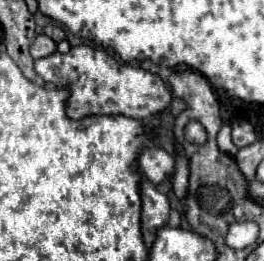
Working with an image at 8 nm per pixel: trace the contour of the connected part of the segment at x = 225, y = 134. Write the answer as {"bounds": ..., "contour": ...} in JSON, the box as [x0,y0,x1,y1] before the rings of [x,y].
{"bounds":[217,125,237,157],"contour":[[[223,125],[221,127],[221,131],[219,131],[219,137],[217,137],[217,145],[219,145],[219,149],[223,151],[223,153],[227,153],[227,155],[231,155],[231,157],[235,157],[237,155],[237,147],[233,145],[233,141],[231,141],[231,125]]]}

